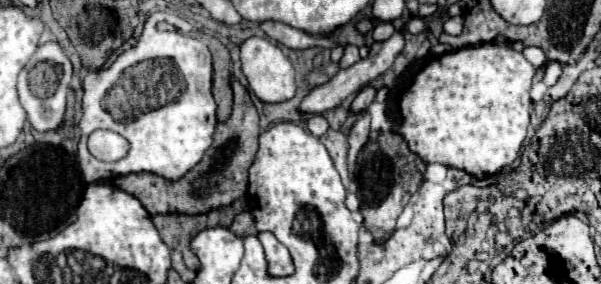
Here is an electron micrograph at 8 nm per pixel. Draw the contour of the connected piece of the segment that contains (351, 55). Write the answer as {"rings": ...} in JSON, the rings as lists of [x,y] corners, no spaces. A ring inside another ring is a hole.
{"rings":[[[346,46],[346,52],[344,52],[342,60],[340,60],[340,66],[342,66],[342,68],[348,68],[348,66],[352,66],[352,64],[358,62],[358,60],[360,60],[358,48],[356,48],[356,46]]]}

